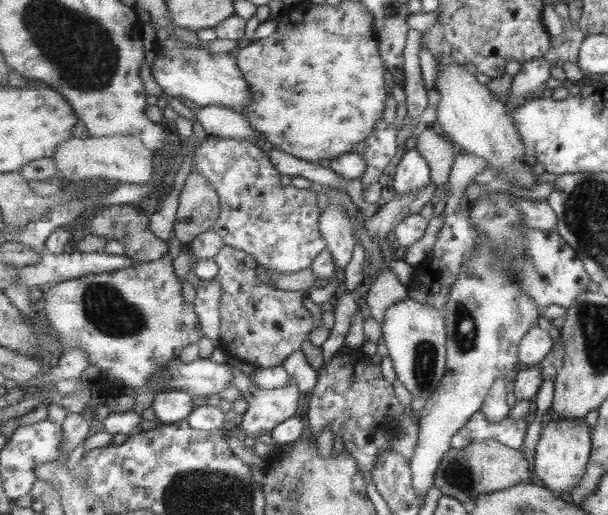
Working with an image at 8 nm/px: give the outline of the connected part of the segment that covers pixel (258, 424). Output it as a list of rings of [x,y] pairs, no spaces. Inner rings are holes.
[[[229,365],[232,372],[234,372],[234,384],[241,390],[242,396],[244,396],[248,403],[247,411],[240,418],[241,426],[239,428],[247,440],[261,436],[261,434],[273,432],[275,427],[278,427],[279,424],[293,418],[297,414],[299,400],[301,400],[301,388],[295,377],[291,377],[289,384],[283,388],[262,389],[238,366]]]

